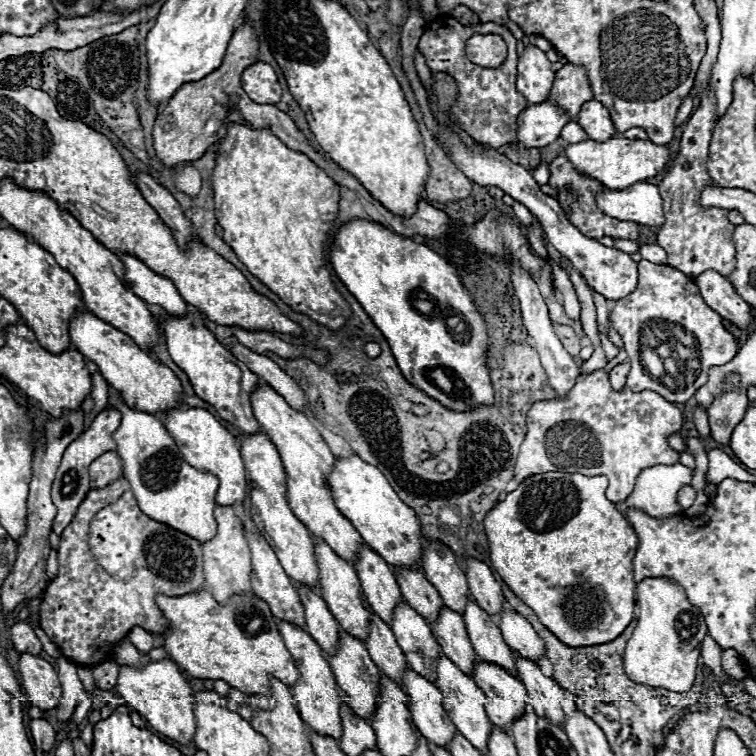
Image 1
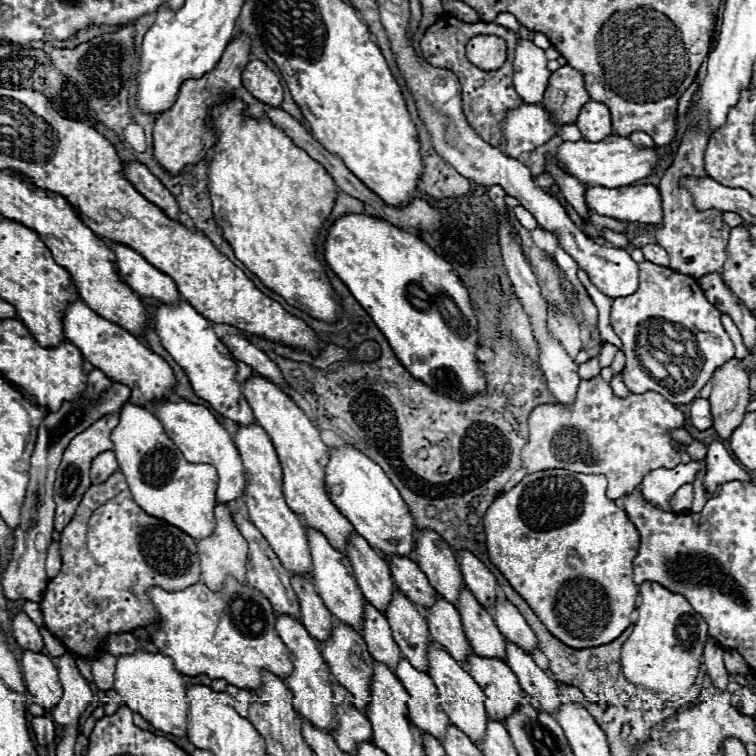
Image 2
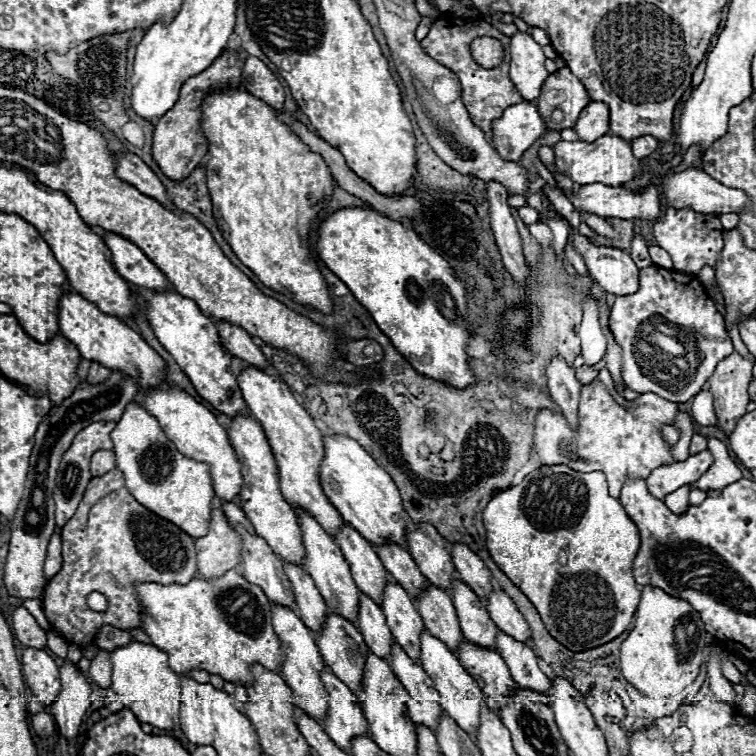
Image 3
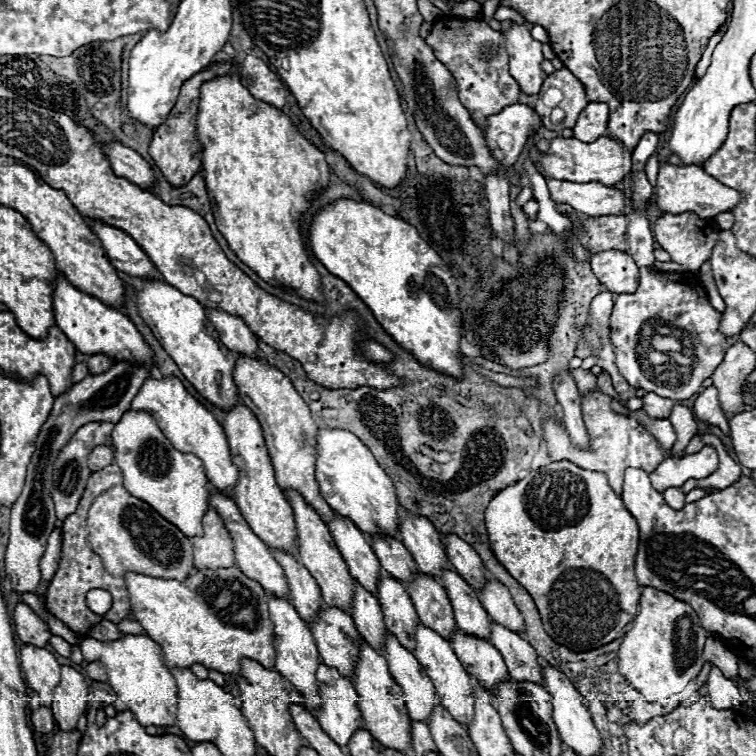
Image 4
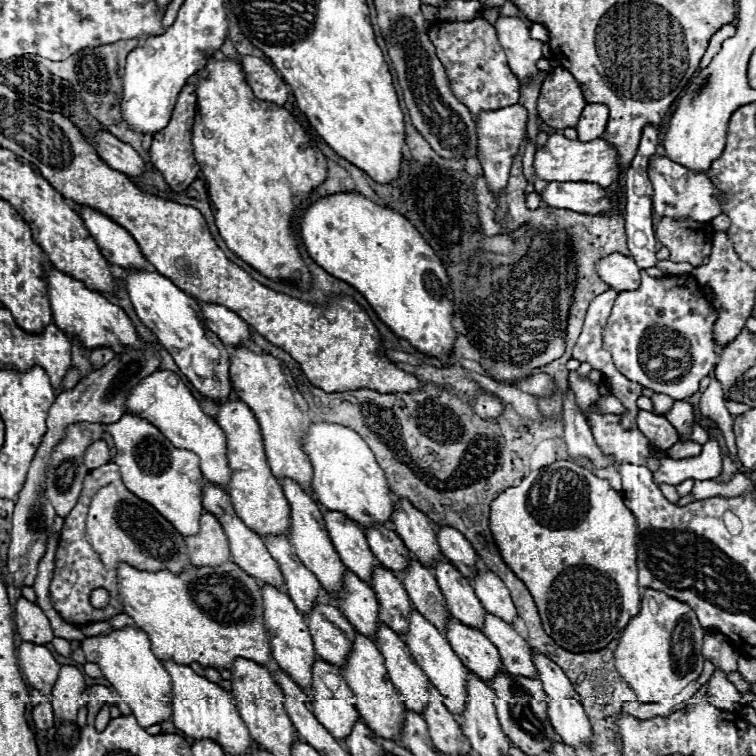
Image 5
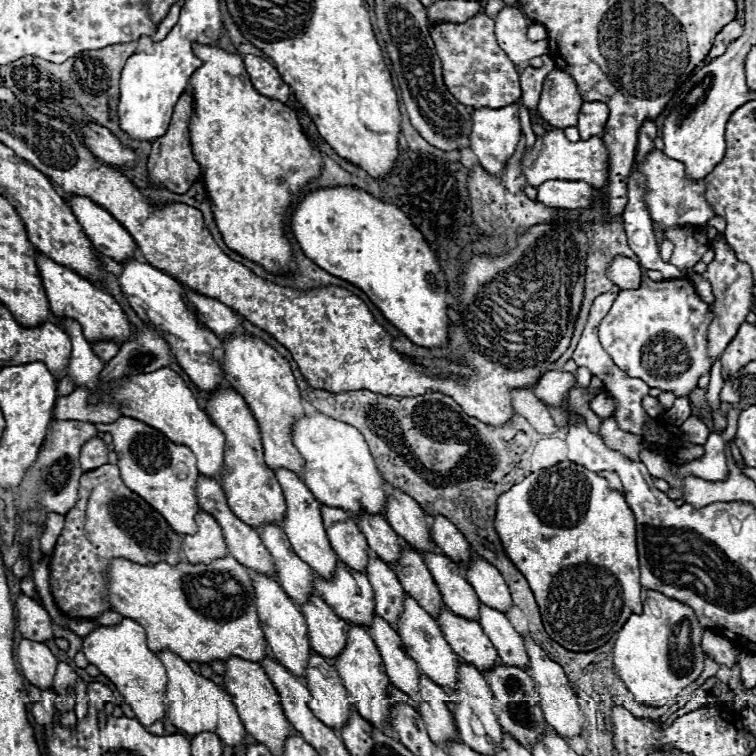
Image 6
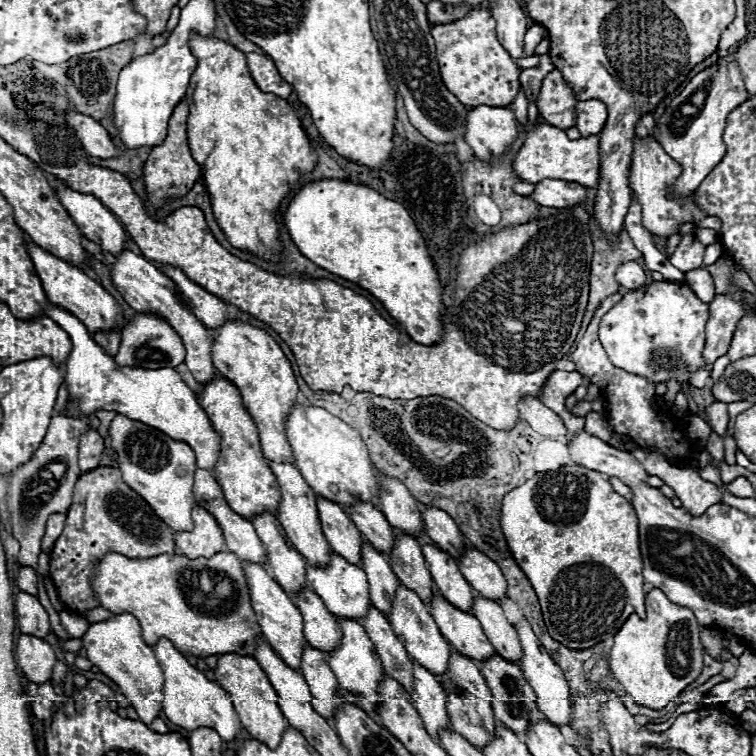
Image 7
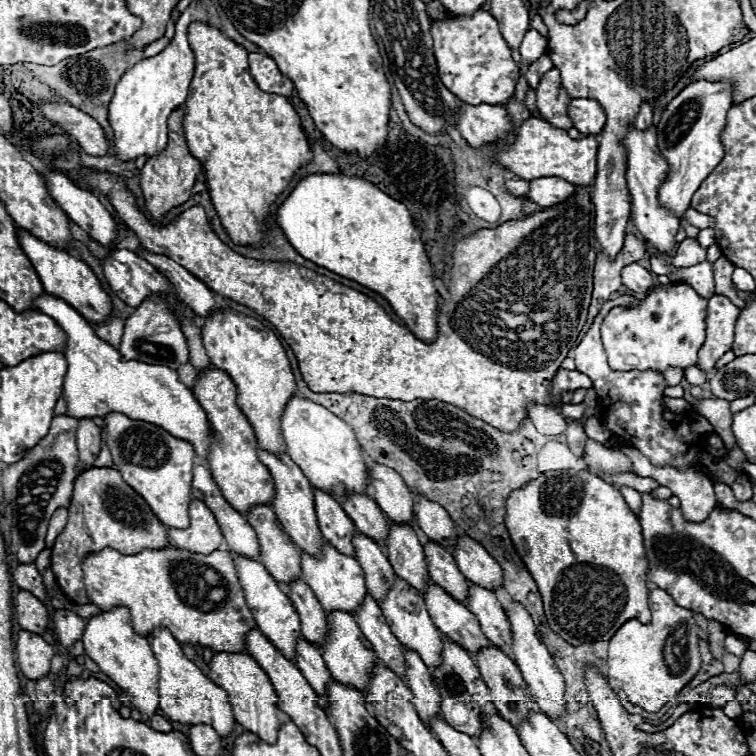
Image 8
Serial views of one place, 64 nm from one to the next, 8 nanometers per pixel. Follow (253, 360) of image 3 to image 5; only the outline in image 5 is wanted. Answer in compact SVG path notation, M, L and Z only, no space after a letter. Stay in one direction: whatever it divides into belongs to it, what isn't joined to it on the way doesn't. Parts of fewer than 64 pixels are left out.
M200 302L200 308L208 328L216 332L226 346L246 346L252 340L248 324L232 310L220 304L204 304L204 302Z

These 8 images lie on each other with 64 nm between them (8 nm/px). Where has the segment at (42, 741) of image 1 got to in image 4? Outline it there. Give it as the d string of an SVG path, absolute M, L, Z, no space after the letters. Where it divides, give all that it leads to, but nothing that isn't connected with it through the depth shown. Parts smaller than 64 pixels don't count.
M42 706L38 710L31 713L31 722L34 724L34 730L36 732L42 732L42 734L48 734L54 730L54 718L52 718L52 712L48 706Z

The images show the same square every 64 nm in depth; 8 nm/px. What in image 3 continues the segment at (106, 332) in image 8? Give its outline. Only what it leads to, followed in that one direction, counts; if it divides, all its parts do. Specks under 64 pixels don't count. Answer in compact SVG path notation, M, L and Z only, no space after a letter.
M92 362L92 366L90 366L90 374L88 374L86 380L88 380L90 384L100 384L100 382L108 380L108 376L110 376L110 370L108 370L108 368L104 368L104 366Z

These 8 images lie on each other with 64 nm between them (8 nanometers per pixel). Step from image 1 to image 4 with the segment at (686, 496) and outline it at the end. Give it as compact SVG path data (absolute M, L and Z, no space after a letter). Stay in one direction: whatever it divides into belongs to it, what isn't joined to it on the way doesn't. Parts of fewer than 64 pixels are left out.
M668 488L668 490L664 490L664 500L668 502L670 508L676 508L676 510L684 508L684 504L686 504L684 498L686 498L686 494L682 492L682 488Z

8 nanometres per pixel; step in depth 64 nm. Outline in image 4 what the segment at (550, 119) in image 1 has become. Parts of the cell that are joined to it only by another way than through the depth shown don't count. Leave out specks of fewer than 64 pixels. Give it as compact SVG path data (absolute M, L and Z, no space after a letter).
M528 104L506 106L500 114L488 118L484 130L486 144L502 166L510 166L510 162L518 160L522 148L540 126L540 116Z

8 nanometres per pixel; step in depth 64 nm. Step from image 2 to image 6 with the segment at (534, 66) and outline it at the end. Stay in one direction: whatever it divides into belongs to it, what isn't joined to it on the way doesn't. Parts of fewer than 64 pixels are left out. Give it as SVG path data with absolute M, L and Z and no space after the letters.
M508 8L500 10L496 14L496 38L500 48L506 52L506 56L514 62L518 70L528 68L532 58L538 58L542 54L549 52L548 40L530 42L526 38L528 30L528 20L518 8Z

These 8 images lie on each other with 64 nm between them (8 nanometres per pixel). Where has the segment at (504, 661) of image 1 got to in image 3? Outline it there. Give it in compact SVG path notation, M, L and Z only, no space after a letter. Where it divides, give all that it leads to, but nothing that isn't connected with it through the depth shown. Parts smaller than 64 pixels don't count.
M454 580L452 602L458 612L460 628L470 644L480 644L480 648L496 650L496 624L490 620L482 600L460 580Z

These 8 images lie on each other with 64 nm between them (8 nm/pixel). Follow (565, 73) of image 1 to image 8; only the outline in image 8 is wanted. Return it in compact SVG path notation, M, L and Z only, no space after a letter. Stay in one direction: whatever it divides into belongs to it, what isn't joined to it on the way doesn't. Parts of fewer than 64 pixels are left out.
M556 68L544 74L544 78L536 88L536 96L538 96L536 106L544 120L548 120L554 128L562 128L562 130L572 128L572 118L568 116L568 104L572 98L562 88L560 72Z

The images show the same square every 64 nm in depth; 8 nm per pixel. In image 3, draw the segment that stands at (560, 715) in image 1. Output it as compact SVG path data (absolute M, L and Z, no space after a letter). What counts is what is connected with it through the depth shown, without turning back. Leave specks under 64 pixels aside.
M498 632L496 644L498 644L498 652L502 654L506 666L510 668L510 674L514 676L514 680L520 688L532 688L534 692L550 696L552 682L538 668L536 656L526 644L514 640L512 636L508 636L504 632Z

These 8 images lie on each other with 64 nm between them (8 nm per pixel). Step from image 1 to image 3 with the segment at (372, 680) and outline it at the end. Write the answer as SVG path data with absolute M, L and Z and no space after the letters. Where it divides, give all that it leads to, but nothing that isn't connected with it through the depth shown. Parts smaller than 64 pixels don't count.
M330 614L318 636L318 648L332 674L344 680L356 698L360 698L368 648L356 626L338 614Z

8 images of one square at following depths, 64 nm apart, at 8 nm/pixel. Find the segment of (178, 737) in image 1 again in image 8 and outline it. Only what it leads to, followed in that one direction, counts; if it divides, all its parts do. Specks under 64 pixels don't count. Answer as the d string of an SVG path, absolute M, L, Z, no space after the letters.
M114 608L90 618L82 642L86 656L92 658L108 678L112 678L124 692L128 692L134 698L136 708L144 716L144 722L148 722L158 710L160 668L154 658L154 652L150 650L148 640L134 632L128 608Z

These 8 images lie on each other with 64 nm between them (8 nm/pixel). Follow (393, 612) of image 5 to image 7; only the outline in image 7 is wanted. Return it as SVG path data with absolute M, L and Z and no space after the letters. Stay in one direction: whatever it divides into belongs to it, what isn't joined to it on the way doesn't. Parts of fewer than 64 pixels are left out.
M364 542L362 546L362 568L368 574L372 606L378 608L384 616L388 616L400 580L392 572L388 560L380 552L376 552L368 542Z

